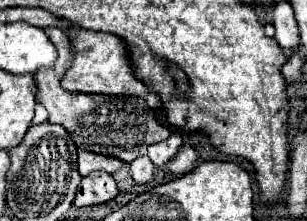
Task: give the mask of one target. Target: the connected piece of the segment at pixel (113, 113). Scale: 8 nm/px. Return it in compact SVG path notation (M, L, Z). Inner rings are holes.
M45 27L43 29L51 43L57 49L57 63L51 69L39 67L33 73L33 79L37 83L35 99L47 109L49 123L63 125L77 149L93 151L99 155L115 157L125 163L131 163L139 155L147 155L147 147L159 141L165 141L171 135L171 129L161 125L155 117L155 111L149 109L147 101L141 97L109 97L109 95L89 95L89 93L71 93L61 87L61 77L67 69L67 65L73 61L73 53L69 47L69 37L59 27Z

